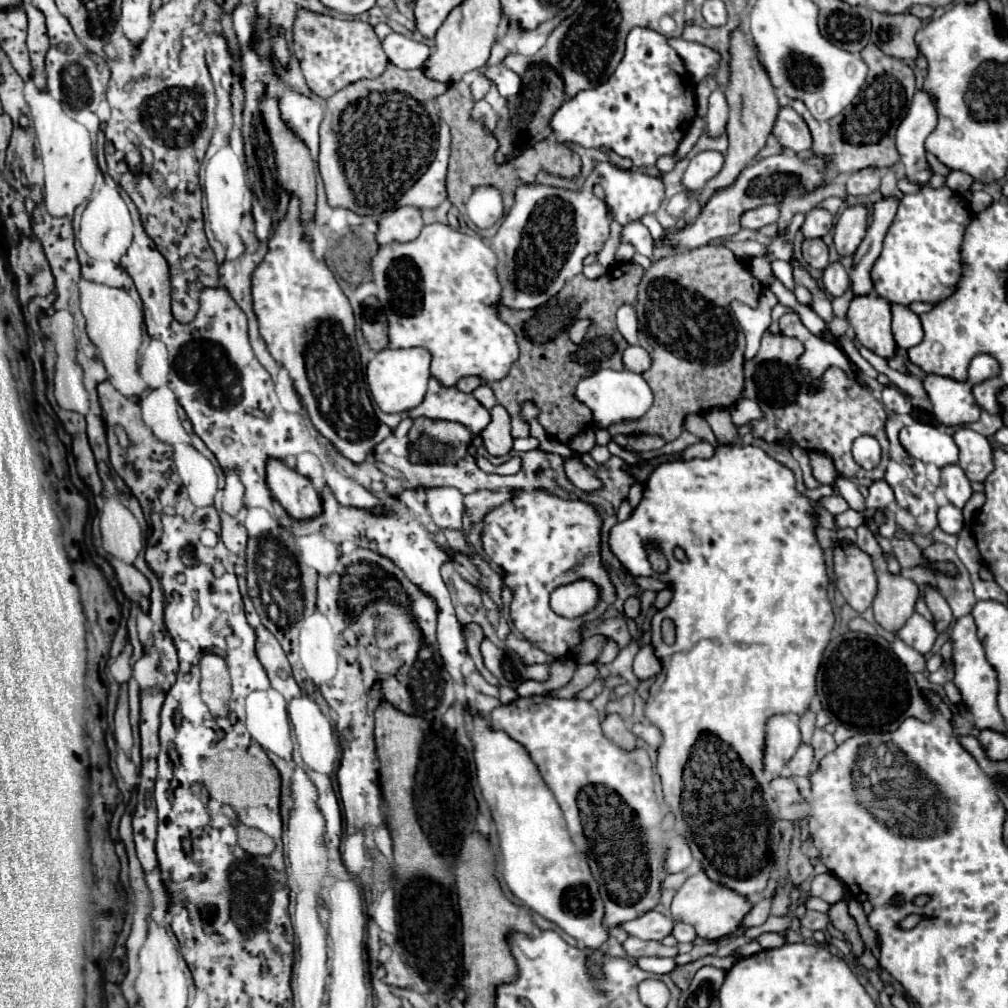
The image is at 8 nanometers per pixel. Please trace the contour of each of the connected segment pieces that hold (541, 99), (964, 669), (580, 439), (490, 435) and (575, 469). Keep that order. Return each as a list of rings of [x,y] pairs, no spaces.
[[[530,67],[524,77],[522,77],[522,91],[518,93],[516,99],[512,99],[508,107],[508,115],[498,121],[496,129],[492,135],[498,141],[498,151],[496,151],[496,161],[506,163],[518,153],[526,151],[530,145],[536,145],[538,141],[544,141],[552,131],[550,131],[550,117],[554,111],[566,101],[562,79],[550,69],[550,67]]]
[[[964,615],[954,623],[950,641],[952,641],[952,663],[954,663],[954,671],[956,671],[954,685],[958,687],[958,691],[962,695],[962,703],[970,711],[972,721],[976,723],[978,729],[1006,731],[1004,719],[1002,719],[998,705],[996,705],[996,695],[998,695],[996,671],[992,669],[992,665],[984,657],[984,649],[982,649],[980,639],[976,637],[976,625],[972,623],[972,615]]]
[[[588,429],[588,433],[580,433],[580,435],[574,437],[568,445],[570,445],[574,451],[578,451],[578,453],[590,451],[590,449],[596,445],[596,443],[594,443],[594,431]]]
[[[502,405],[490,409],[490,423],[480,433],[484,447],[490,455],[506,455],[512,451],[512,437],[510,437],[510,415]]]
[[[576,459],[566,461],[566,475],[576,487],[580,487],[582,491],[588,491],[588,493],[598,491],[598,489],[604,487],[602,481],[598,479],[598,475],[594,473],[594,469],[590,469],[588,465],[584,465],[584,463],[576,461]]]

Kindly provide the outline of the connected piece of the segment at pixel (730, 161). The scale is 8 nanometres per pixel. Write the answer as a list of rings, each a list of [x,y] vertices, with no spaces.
[[[742,31],[732,33],[730,53],[732,53],[732,61],[730,61],[732,77],[730,77],[728,89],[724,91],[726,99],[728,99],[728,107],[730,107],[730,117],[728,117],[728,123],[726,123],[726,133],[728,133],[728,139],[730,139],[730,147],[726,151],[726,163],[724,163],[722,171],[714,179],[710,179],[704,185],[704,189],[698,193],[700,209],[702,209],[702,205],[706,205],[706,201],[714,193],[718,193],[718,189],[726,189],[726,185],[734,185],[738,173],[754,161],[754,157],[760,153],[760,149],[764,149],[766,139],[770,137],[770,133],[774,129],[776,115],[778,115],[778,101],[776,101],[774,87],[772,87],[766,71],[762,69],[752,45],[748,43],[748,39],[744,37]]]

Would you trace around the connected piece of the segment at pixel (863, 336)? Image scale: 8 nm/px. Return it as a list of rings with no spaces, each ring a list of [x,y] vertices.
[[[874,293],[854,297],[848,309],[848,323],[860,345],[884,359],[894,357],[898,345],[890,329],[890,303],[886,299]]]

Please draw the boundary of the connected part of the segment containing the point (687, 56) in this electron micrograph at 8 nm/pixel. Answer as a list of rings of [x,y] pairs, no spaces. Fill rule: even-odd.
[[[670,39],[668,41],[676,53],[682,57],[686,71],[692,75],[692,79],[698,83],[706,77],[716,77],[722,55],[714,47],[708,47],[698,41],[686,41],[686,39]]]

